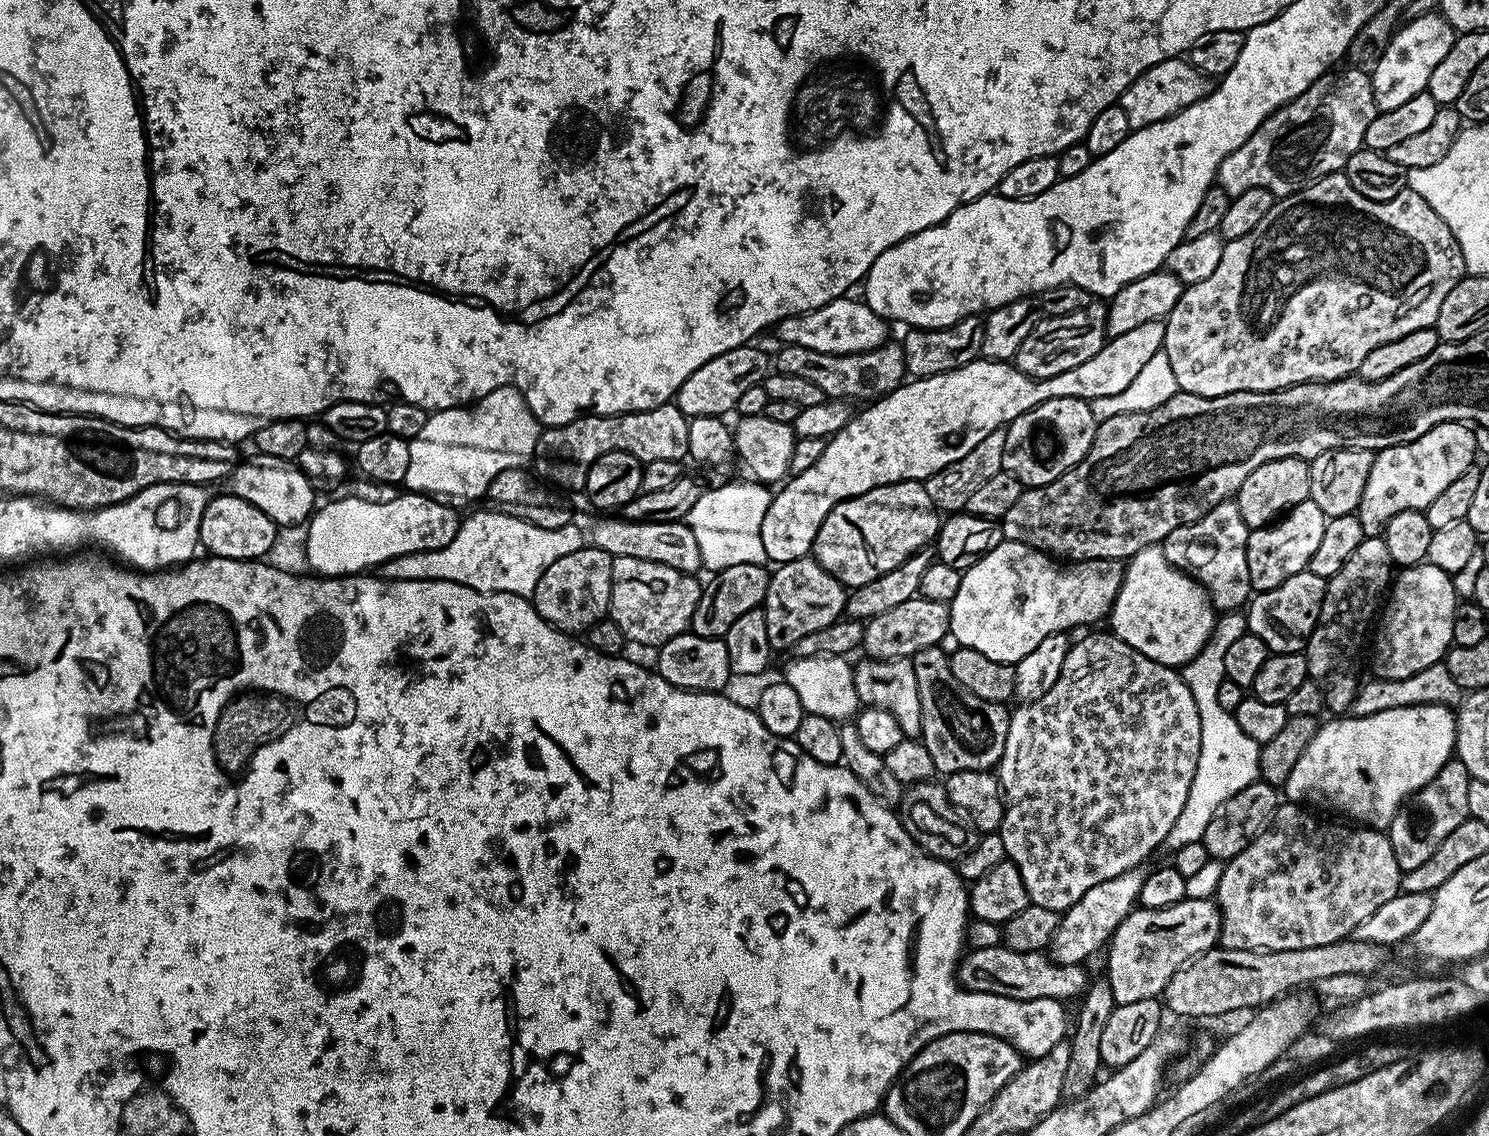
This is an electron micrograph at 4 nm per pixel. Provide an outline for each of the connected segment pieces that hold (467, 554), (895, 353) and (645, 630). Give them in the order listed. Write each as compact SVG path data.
M480 510L461 519L454 542L433 552L415 552L387 560L382 566L382 576L386 580L445 580L470 586L476 592L505 592L531 598L538 578L558 558L566 558L566 554L585 547L586 536L580 533L578 525L573 522L558 530L542 530L522 518Z
M889 342L883 344L881 348L875 348L872 352L859 352L853 356L843 357L842 364L844 369L840 368L820 368L816 372L816 360L818 361L818 353L814 350L806 350L806 346L794 346L793 344L783 345L779 349L781 352L774 356L774 368L775 371L782 374L798 374L798 378L806 378L806 382L817 382L824 386L832 384L833 393L839 394L844 398L851 398L853 401L864 400L860 402L868 402L873 398L879 398L889 392L892 392L895 388L899 388L902 381L905 379L906 373L904 370L904 349L899 343Z
M621 556L615 557L612 561L612 606L610 609L610 618L622 630L622 634L629 641L632 640L636 644L653 644L659 646L664 644L670 638L681 636L684 632L689 631L692 627L692 619L694 618L694 606L698 606L698 598L702 591L701 581L696 581L695 575L679 572L670 566L662 566L658 562L642 562L642 558L622 558Z

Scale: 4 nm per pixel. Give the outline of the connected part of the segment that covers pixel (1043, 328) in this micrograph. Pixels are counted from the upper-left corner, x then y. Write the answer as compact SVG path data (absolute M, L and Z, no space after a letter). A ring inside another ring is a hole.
M1093 302L1074 314L1037 319L1026 338L1022 338L1014 363L1019 372L1035 380L1054 378L1066 370L1074 370L1074 366L1082 366L1082 362L1090 362L1094 354L1103 350L1108 339L1108 304Z

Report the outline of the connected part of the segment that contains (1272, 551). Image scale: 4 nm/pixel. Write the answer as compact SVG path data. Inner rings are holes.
M1309 498L1288 509L1267 528L1254 528L1249 531L1246 566L1250 570L1253 593L1274 590L1274 586L1282 586L1286 578L1307 569L1310 558L1314 558L1318 542L1322 542L1325 519L1322 510L1318 510L1315 502Z

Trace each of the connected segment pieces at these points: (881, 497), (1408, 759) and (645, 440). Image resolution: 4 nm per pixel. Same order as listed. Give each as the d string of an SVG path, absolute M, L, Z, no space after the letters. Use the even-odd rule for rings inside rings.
M903 480L858 494L849 500L838 502L822 522L811 555L845 589L866 586L882 574L890 574L906 558L935 541L942 523L941 513L930 502L923 483L919 480Z
M1411 704L1410 706L1398 706L1394 710L1382 710L1378 714L1370 714L1369 716L1348 714L1343 718L1328 719L1332 720L1326 721L1325 724L1323 721L1317 727L1314 738L1310 738L1310 746L1306 746L1306 750L1302 753L1302 758L1298 758L1298 763L1294 766L1290 778L1286 778L1286 782L1282 785L1283 795L1285 792L1288 795L1285 797L1294 804L1311 806L1313 809L1329 808L1330 811L1341 812L1344 816L1353 816L1356 819L1353 821L1377 830L1387 829L1388 824L1394 818L1394 814L1399 810L1400 805L1409 796L1413 796L1426 782L1434 779L1438 774L1438 770L1442 770L1442 766L1446 766L1446 762L1453 759L1456 750L1456 712L1446 704Z
M672 402L645 412L623 412L621 416L578 416L560 428L544 428L541 431L534 457L535 475L553 489L580 494L586 486L590 466L594 466L602 454L634 454L634 458L644 464L658 458L683 461L688 456L690 442L688 421L689 417L683 416Z

